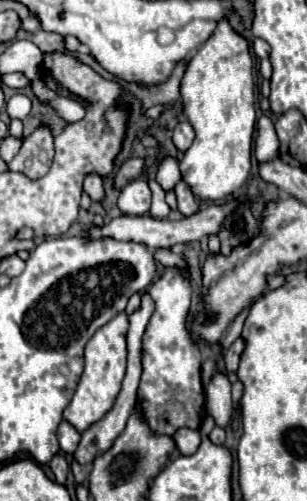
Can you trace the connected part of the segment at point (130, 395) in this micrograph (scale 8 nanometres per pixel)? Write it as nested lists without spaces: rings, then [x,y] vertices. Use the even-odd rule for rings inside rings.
[[[144,294],[144,296],[142,296],[142,308],[130,316],[130,328],[128,328],[128,370],[126,370],[126,378],[124,378],[124,382],[122,382],[122,390],[120,390],[120,394],[118,394],[116,404],[112,406],[112,410],[110,410],[100,422],[92,424],[86,432],[82,432],[80,446],[78,446],[78,450],[74,452],[74,460],[80,462],[80,464],[92,464],[92,460],[94,460],[96,456],[100,456],[100,452],[106,452],[106,450],[114,444],[116,436],[122,434],[122,430],[124,430],[124,426],[126,426],[126,420],[130,418],[130,414],[132,414],[132,410],[134,410],[134,404],[136,404],[136,390],[138,390],[140,372],[142,372],[142,368],[140,368],[140,352],[142,352],[140,342],[142,342],[142,334],[144,334],[144,328],[146,328],[148,320],[150,320],[152,312],[154,312],[154,302],[152,302],[152,298],[150,298],[148,294]]]

